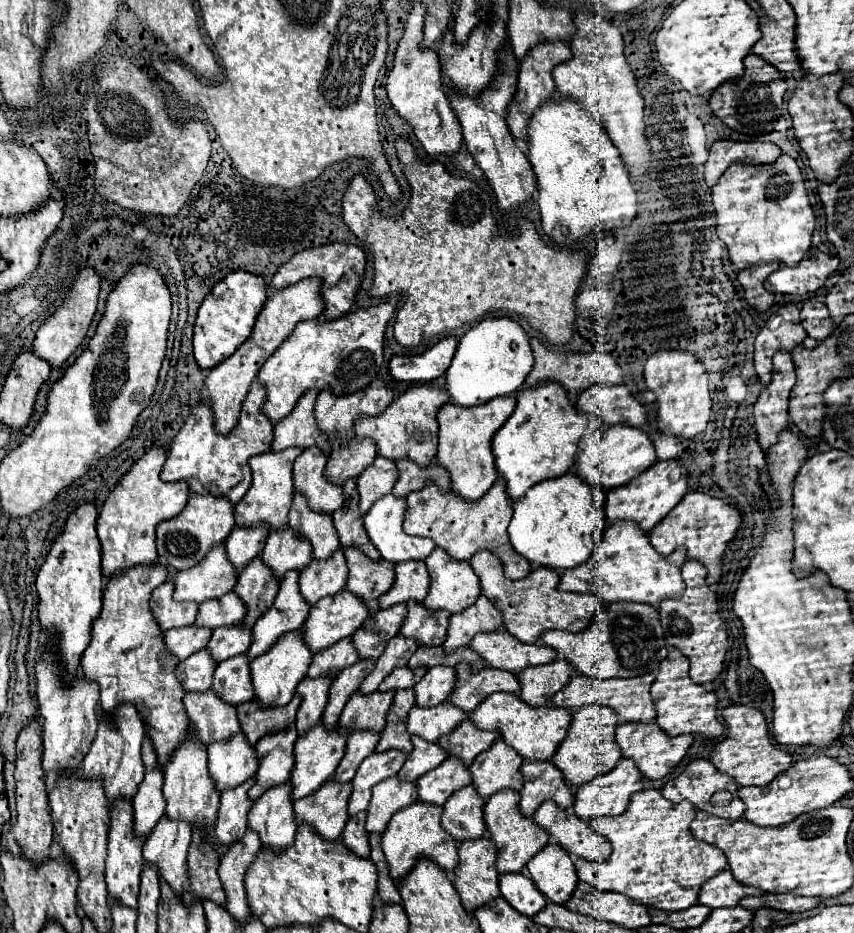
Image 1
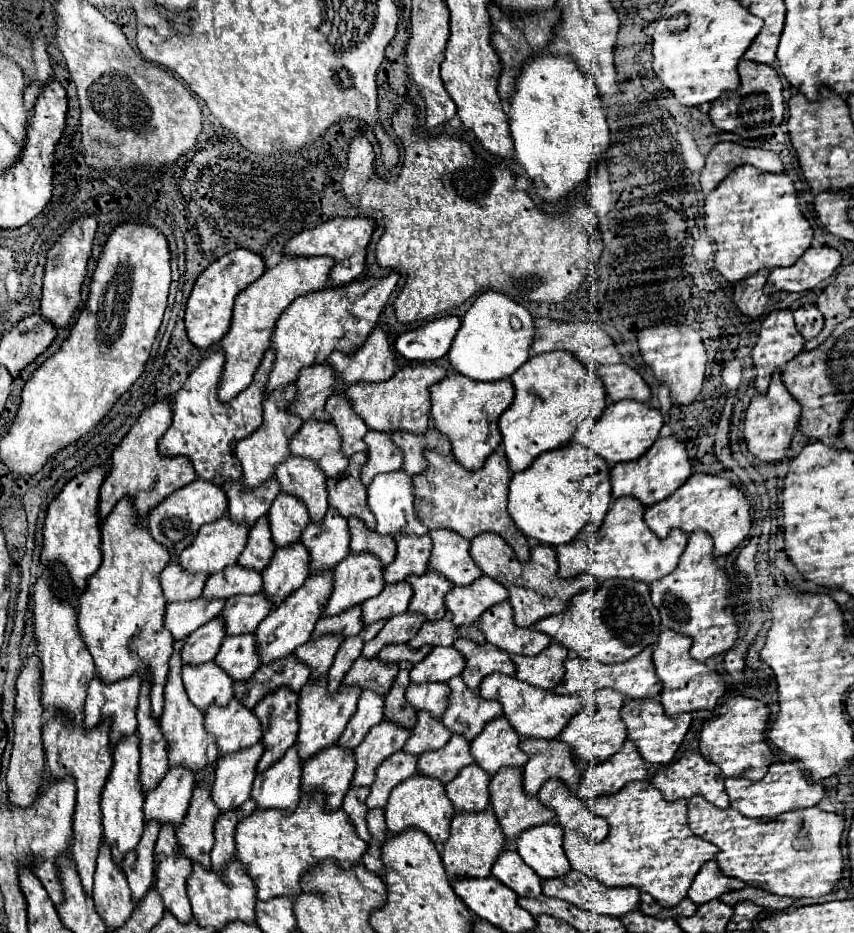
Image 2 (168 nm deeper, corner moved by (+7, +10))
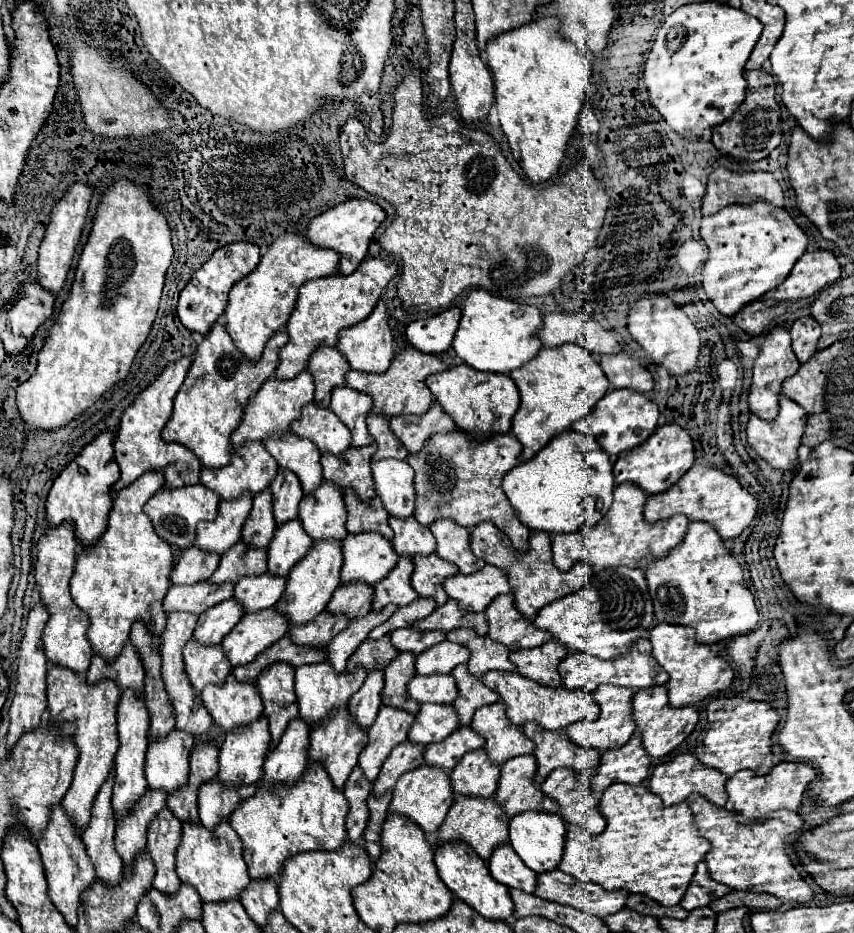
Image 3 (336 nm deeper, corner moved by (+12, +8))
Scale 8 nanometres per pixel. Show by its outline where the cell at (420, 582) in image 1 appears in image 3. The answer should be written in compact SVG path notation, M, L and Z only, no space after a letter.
M414 514L410 518L390 516L390 526L394 530L394 550L400 556L416 556L416 554L432 554L436 550L436 540L428 526L422 526Z

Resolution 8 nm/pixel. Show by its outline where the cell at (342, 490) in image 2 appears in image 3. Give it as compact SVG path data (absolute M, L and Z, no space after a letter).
M372 442L362 448L350 446L342 454L322 454L320 462L324 468L324 480L334 482L340 488L354 488L364 502L370 502L370 498L376 496L370 468L374 452L376 444Z

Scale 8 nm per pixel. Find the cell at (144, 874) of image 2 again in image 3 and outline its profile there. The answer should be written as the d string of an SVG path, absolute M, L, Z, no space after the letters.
M146 790L126 816L116 820L116 852L124 860L124 874L130 876L134 856L146 848L146 828L150 820L166 806L166 792Z

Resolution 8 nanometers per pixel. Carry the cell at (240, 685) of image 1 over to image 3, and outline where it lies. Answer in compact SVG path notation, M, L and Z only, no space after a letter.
M272 606L260 612L244 614L232 632L222 640L222 646L232 666L244 666L272 646L278 638L286 636L286 632L286 616Z

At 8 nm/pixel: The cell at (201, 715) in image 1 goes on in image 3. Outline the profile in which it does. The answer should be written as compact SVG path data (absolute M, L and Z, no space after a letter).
M190 638L184 646L184 664L188 678L198 694L206 684L224 684L226 676L232 670L230 660L222 650L222 644L206 646L194 638Z

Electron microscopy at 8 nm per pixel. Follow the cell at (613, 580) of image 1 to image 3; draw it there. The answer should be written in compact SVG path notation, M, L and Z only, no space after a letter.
M618 484L614 488L614 502L604 518L588 530L586 538L578 540L578 532L568 534L554 534L552 536L552 552L554 552L554 566L562 572L570 570L572 564L586 560L592 564L592 570L598 572L610 566L630 566L630 568L646 568L650 562L668 556L678 542L682 542L684 532L688 528L686 516L678 514L670 520L660 522L646 522L642 518L642 510L646 504L646 492L634 484Z

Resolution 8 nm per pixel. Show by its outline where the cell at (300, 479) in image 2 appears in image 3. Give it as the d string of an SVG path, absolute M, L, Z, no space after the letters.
M286 432L278 439L268 438L263 443L282 468L290 468L300 478L304 494L318 488L322 482L320 450L310 440Z

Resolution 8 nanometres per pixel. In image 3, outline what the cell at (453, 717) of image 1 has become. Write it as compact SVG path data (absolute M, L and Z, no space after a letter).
M430 674L414 676L408 684L408 694L420 704L422 702L452 704L458 696L458 688L452 674Z

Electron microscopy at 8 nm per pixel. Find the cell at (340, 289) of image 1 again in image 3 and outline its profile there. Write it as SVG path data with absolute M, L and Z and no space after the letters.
M350 198L338 206L322 212L322 216L316 216L314 220L310 220L306 238L320 248L324 246L324 248L336 250L340 254L340 272L348 274L348 272L354 272L358 268L360 260L366 258L372 234L376 232L376 228L382 224L384 218L386 218L386 212L376 202Z

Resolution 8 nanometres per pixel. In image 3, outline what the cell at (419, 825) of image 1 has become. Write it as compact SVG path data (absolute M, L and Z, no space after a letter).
M422 764L416 770L406 772L402 778L398 778L396 786L394 786L394 796L390 802L390 812L400 812L404 816L408 816L410 820L414 820L424 832L434 832L440 828L440 824L444 822L452 802L454 802L454 790L450 784L450 774L442 768L436 766L428 766Z

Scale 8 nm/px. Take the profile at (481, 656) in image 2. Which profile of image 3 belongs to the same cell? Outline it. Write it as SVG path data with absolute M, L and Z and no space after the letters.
M456 628L446 636L450 642L458 642L470 650L468 670L474 676L482 676L490 670L514 670L514 664L508 658L510 650L506 650L500 642L494 642L490 636L478 636L472 628Z

